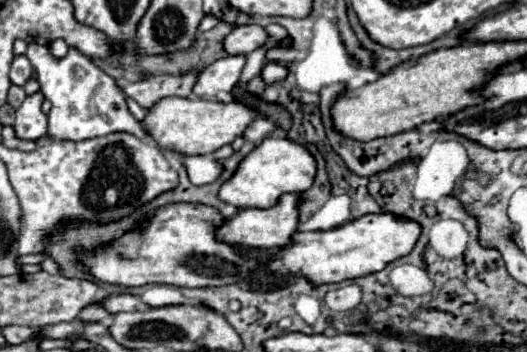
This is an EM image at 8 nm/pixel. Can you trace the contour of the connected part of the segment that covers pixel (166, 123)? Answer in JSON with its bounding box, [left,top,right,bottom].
[142,98,260,154]

